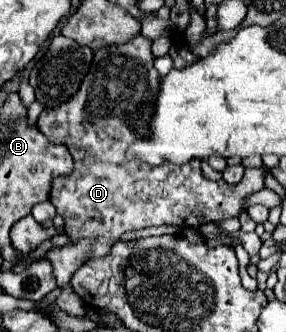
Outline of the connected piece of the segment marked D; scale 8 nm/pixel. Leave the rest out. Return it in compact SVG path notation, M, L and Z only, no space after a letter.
M139 34L125 44L93 50L93 64L81 88L73 98L61 104L61 108L41 112L37 120L39 130L53 140L61 140L75 160L73 174L57 178L51 188L51 202L57 214L63 216L67 236L73 244L53 248L45 254L53 266L57 286L61 288L57 306L71 316L85 316L85 304L71 288L73 272L91 256L105 256L123 232L161 224L187 230L203 222L239 216L245 210L245 196L251 196L265 184L261 168L247 168L243 180L231 186L223 180L205 180L199 160L191 160L183 166L163 162L157 168L149 168L141 162L125 162L125 148L149 134L159 80L153 68L151 40Z

